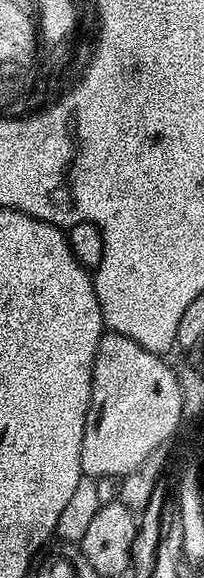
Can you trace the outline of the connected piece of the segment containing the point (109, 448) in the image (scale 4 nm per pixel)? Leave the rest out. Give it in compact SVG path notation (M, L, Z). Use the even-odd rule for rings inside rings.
M105 333L100 339L98 348L96 349L96 359L94 360L94 368L92 369L92 406L88 409L88 419L86 420L86 428L82 436L82 456L80 457L80 469L89 478L101 478L102 476L110 476L115 474L123 476L129 474L134 468L138 468L151 454L157 453L161 449L160 445L175 432L181 429L182 421L179 413L182 410L183 392L180 390L180 382L176 376L176 371L172 366L168 367L164 363L165 359L159 354L151 354L146 348L142 348L138 344L134 344L132 338L127 338L121 334Z

